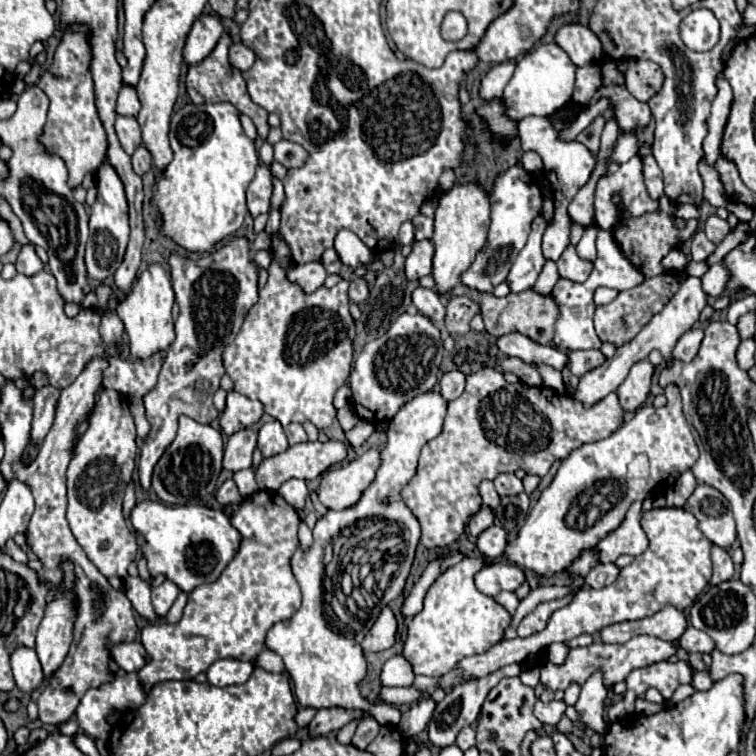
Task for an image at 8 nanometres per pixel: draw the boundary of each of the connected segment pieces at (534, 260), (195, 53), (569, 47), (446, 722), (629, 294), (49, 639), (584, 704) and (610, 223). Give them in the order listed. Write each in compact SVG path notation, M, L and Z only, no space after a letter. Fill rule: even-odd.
M538 215L534 221L532 221L532 231L530 231L530 237L528 237L528 243L526 247L518 253L510 273L508 273L508 287L512 293L520 293L520 291L526 291L526 289L532 289L534 281L538 279L546 259L542 255L542 249L540 249L540 243L542 243L542 235L546 231L546 225L548 221Z
M204 13L200 19L196 19L188 33L184 51L182 51L184 63L186 65L202 63L202 59L206 59L210 55L210 51L216 47L222 33L224 33L222 23L216 17Z
M566 25L556 33L556 43L568 53L574 65L584 67L602 59L600 39L584 25Z
M514 663L514 665L508 665L508 667L504 667L504 669L498 669L496 673L486 675L486 677L482 677L482 679L470 679L470 681L464 681L464 683L452 687L452 691L436 705L436 711L434 711L434 715L432 715L430 723L428 723L428 739L430 739L430 743L436 745L436 747L440 747L440 749L442 749L442 747L448 747L448 745L454 745L458 731L460 731L462 727L472 725L472 723L476 721L476 717L478 717L478 713L480 713L480 707L482 707L482 703L484 703L488 691L490 691L502 677L514 677L514 675L520 675L520 671L522 671L522 665L520 665L520 663Z
M664 273L664 275L652 277L652 279L646 279L642 285L638 285L634 289L620 291L620 295L612 303L602 305L602 307L596 309L594 325L596 325L598 337L602 341L610 341L610 343L614 343L618 347L624 345L626 341L630 341L650 321L650 317L654 313L658 313L668 303L668 299L674 295L680 281L684 281L682 273ZM672 281L676 281L676 283L672 283Z
M60 595L46 607L46 615L40 623L36 637L36 653L44 671L44 679L62 665L68 655L72 643L72 625L74 625L74 609L68 595Z
M596 671L584 685L580 691L580 697L574 705L576 713L578 713L578 721L584 723L588 729L604 735L608 725L602 717L604 713L604 699L606 699L606 687L602 685L602 673Z
M634 155L630 161L622 163L620 169L614 175L602 177L596 185L594 193L595 222L600 229L610 230L618 221L622 221L624 211L630 217L640 217L644 213L652 213L658 211L658 203L652 201L646 193L644 187L644 179L642 179L642 159L638 155ZM614 197L620 199L620 203L614 203Z

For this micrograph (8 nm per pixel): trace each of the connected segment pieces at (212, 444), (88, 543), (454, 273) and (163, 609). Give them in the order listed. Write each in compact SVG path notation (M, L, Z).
M182 415L176 439L168 445L168 449L158 459L152 471L152 489L156 491L160 501L168 505L188 505L208 501L216 491L218 475L222 471L222 451L224 443L220 431Z
M102 389L96 403L98 411L90 415L90 427L78 439L66 471L66 519L76 541L98 571L106 577L124 579L128 565L138 553L136 535L122 515L122 497L132 479L136 459L136 427L128 403L122 401L120 393Z
M474 183L456 185L442 195L434 217L434 237L432 237L432 243L436 247L432 261L432 277L436 281L438 295L450 297L450 291L460 281L462 271L470 267L476 253L484 247L488 225L490 225L490 201L480 185Z
M164 581L160 587L156 587L152 591L152 605L160 617L164 617L170 611L178 593L180 593L180 589L172 581Z

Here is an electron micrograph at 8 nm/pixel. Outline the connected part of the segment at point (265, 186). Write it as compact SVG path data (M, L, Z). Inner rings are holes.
M260 165L256 169L256 177L248 185L246 197L248 197L248 211L252 213L252 217L258 217L260 213L268 213L270 211L272 173L264 165Z

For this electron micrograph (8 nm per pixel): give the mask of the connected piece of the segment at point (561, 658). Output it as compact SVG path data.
M552 643L546 647L546 657L552 661L552 663L564 663L566 657L568 657L568 647L564 643Z

